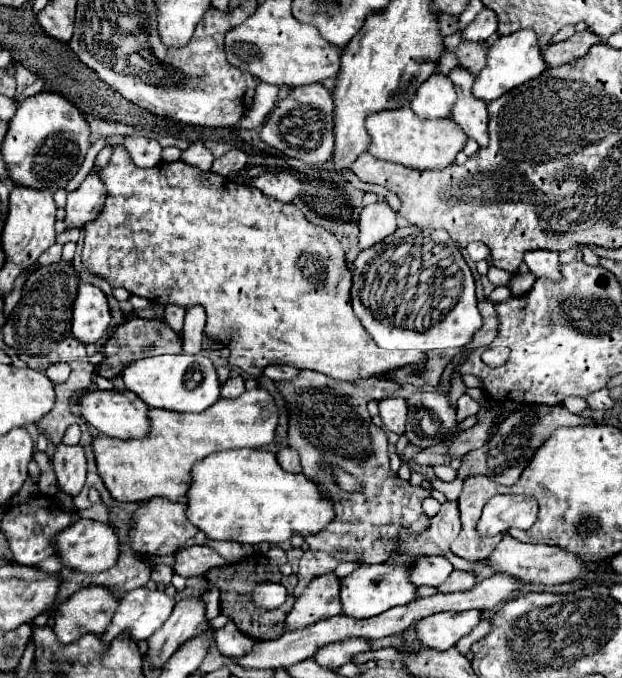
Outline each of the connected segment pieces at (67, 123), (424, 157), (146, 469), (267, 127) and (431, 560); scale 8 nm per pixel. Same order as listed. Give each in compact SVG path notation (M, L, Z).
M39 93L35 97L29 97L23 103L19 103L17 113L9 121L9 131L3 139L1 153L3 153L3 161L7 165L7 179L19 187L49 189L51 193L55 193L57 189L65 189L65 185L81 169L89 145L91 145L89 143L89 125L75 105L67 103L67 99L59 97L57 93Z
M409 107L379 111L367 117L365 127L371 135L369 153L377 159L399 163L411 169L443 169L455 163L455 155L465 147L467 135L451 119L419 119Z
M253 389L245 391L243 395L235 399L219 399L211 409L205 409L203 413L167 413L165 409L149 409L149 433L145 439L113 439L105 435L93 437L93 453L97 461L97 473L103 479L107 491L117 501L147 501L151 497L167 497L171 501L183 501L189 485L189 471L195 465L195 461L201 461L203 457L227 451L227 449L239 449L239 447L263 447L269 445L275 437L277 427L277 407L271 401L271 395L265 389Z
M303 85L293 87L291 93L287 93L277 107L267 115L263 127L259 129L259 139L281 151L285 157L309 161L309 163L325 163L331 159L333 149L333 97L331 93L319 85Z
M423 555L417 557L409 567L409 581L417 587L437 587L443 581L447 581L449 573L453 571L453 565L439 555Z

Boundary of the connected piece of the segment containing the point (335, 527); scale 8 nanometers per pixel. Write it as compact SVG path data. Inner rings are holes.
M299 369L299 375L295 379L287 381L275 381L275 387L279 389L281 397L287 403L287 413L289 413L289 431L287 439L289 445L299 451L301 455L301 465L303 473L319 483L323 493L327 497L333 497L333 509L335 517L327 525L327 529L321 529L317 535L305 537L309 543L309 551L303 553L301 563L299 563L299 573L297 573L297 587L295 587L295 597L307 587L307 583L319 575L333 573L333 569L343 563L343 561L353 561L353 563L381 563L387 561L391 551L395 549L399 541L401 529L411 529L411 533L423 533L429 527L429 517L423 513L421 503L423 499L429 497L429 491L423 487L413 487L409 481L401 481L391 469L389 469L389 451L387 451L387 437L385 431L377 425L371 423L371 417L367 413L367 403L375 399L375 383L373 381L337 381L331 377L325 377L323 373L309 371L309 369ZM321 461L327 461L329 465L341 467L359 481L363 481L365 491L363 493L345 493L341 491L333 477L319 467Z

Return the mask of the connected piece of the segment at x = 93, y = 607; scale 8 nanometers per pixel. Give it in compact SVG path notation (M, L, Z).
M83 587L57 607L53 631L65 645L85 633L99 635L111 621L117 603L117 597L105 587Z

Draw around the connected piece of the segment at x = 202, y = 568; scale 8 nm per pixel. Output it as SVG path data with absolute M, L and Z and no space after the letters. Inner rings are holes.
M195 545L189 549L179 549L175 573L181 577L203 577L209 569L225 567L227 561L207 545Z

